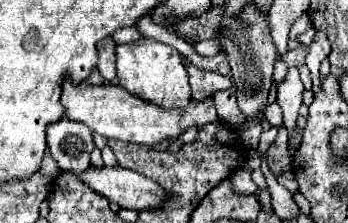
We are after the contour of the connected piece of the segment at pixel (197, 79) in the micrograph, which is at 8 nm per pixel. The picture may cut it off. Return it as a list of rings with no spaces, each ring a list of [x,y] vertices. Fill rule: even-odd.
[[[186,63],[186,69],[188,69],[188,75],[190,75],[192,99],[196,99],[196,103],[200,103],[200,99],[206,99],[214,91],[220,91],[222,87],[228,87],[228,89],[234,87],[234,83],[228,83],[228,79],[220,73],[204,73],[190,63]]]

